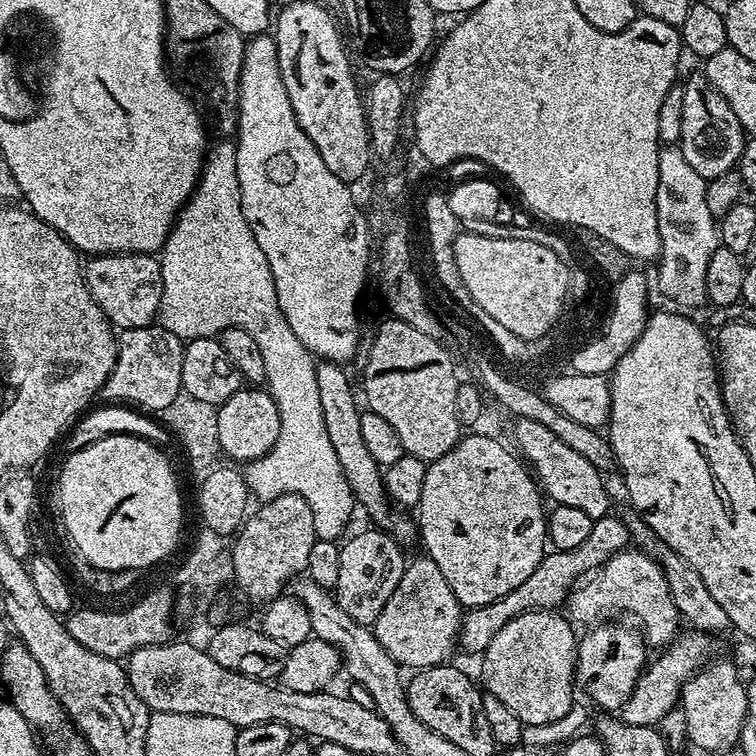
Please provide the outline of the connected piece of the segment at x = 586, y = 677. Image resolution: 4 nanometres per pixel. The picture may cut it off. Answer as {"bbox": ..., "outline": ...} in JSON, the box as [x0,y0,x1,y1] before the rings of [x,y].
{"bbox":[575,622,646,713],"outline":[[[605,622],[587,629],[579,637],[576,646],[575,683],[605,713],[619,713],[620,708],[630,698],[640,673],[646,667],[644,648],[646,641],[635,627],[627,628],[624,622]]]}

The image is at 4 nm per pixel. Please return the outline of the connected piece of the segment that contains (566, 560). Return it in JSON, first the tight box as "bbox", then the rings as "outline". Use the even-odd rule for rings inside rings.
{"bbox":[458,514,631,654],"outline":[[[615,514],[594,520],[590,538],[583,540],[579,546],[574,546],[574,550],[549,551],[542,558],[542,562],[534,566],[534,574],[530,574],[526,582],[521,582],[514,590],[510,590],[510,594],[502,594],[502,598],[494,598],[494,602],[486,606],[467,609],[462,616],[462,627],[458,637],[459,647],[461,649],[464,647],[468,652],[483,654],[490,646],[490,642],[494,642],[494,634],[498,634],[498,630],[502,630],[506,622],[518,618],[518,614],[535,612],[538,608],[559,609],[567,601],[573,588],[591,576],[597,568],[610,562],[614,554],[625,551],[629,547],[631,538],[627,523],[623,519],[619,520]]]}

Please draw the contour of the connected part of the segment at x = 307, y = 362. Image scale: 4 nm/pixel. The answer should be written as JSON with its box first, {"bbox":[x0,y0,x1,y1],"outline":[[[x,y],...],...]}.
{"bbox":[158,139,358,541],"outline":[[[231,139],[220,140],[213,148],[211,145],[211,147],[207,149],[204,168],[200,172],[200,181],[196,183],[196,188],[192,191],[192,196],[185,202],[184,209],[181,210],[180,215],[176,217],[176,225],[172,227],[172,233],[168,235],[168,241],[164,243],[158,259],[160,269],[162,270],[162,302],[160,303],[158,320],[166,330],[170,330],[170,334],[174,334],[179,340],[187,342],[196,339],[197,336],[215,337],[219,332],[227,328],[241,328],[242,330],[250,330],[250,334],[254,334],[254,339],[258,341],[258,347],[262,349],[262,359],[266,361],[266,388],[267,391],[272,393],[274,402],[278,406],[280,433],[278,434],[278,442],[274,442],[274,446],[267,454],[257,460],[247,461],[243,473],[244,481],[248,484],[249,493],[251,493],[255,499],[257,496],[257,501],[260,502],[273,500],[282,494],[298,494],[302,498],[306,498],[306,503],[310,505],[310,510],[314,510],[314,530],[316,531],[317,540],[339,541],[341,537],[349,531],[347,528],[348,523],[352,520],[352,511],[357,511],[358,505],[355,496],[352,495],[350,486],[344,481],[342,466],[338,466],[338,454],[334,454],[334,445],[330,443],[330,434],[326,434],[326,422],[322,418],[322,401],[318,399],[317,357],[313,356],[310,350],[306,350],[306,346],[302,346],[302,342],[298,342],[298,334],[294,334],[294,330],[290,330],[290,322],[286,322],[286,318],[278,306],[278,294],[274,290],[274,278],[270,274],[270,262],[266,262],[266,254],[262,254],[262,246],[258,246],[258,242],[254,242],[254,234],[242,214],[242,198],[240,197],[238,166],[236,165],[236,146]]]}

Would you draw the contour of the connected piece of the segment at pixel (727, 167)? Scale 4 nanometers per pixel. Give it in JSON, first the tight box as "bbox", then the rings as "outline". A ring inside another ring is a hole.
{"bbox":[678,74,746,182],"outline":[[[702,74],[683,81],[682,87],[682,134],[678,141],[682,158],[686,158],[690,167],[706,182],[718,178],[718,174],[733,171],[740,163],[746,139],[738,114],[730,110],[730,102],[726,102],[726,98],[722,98],[722,94],[718,94]]]}

